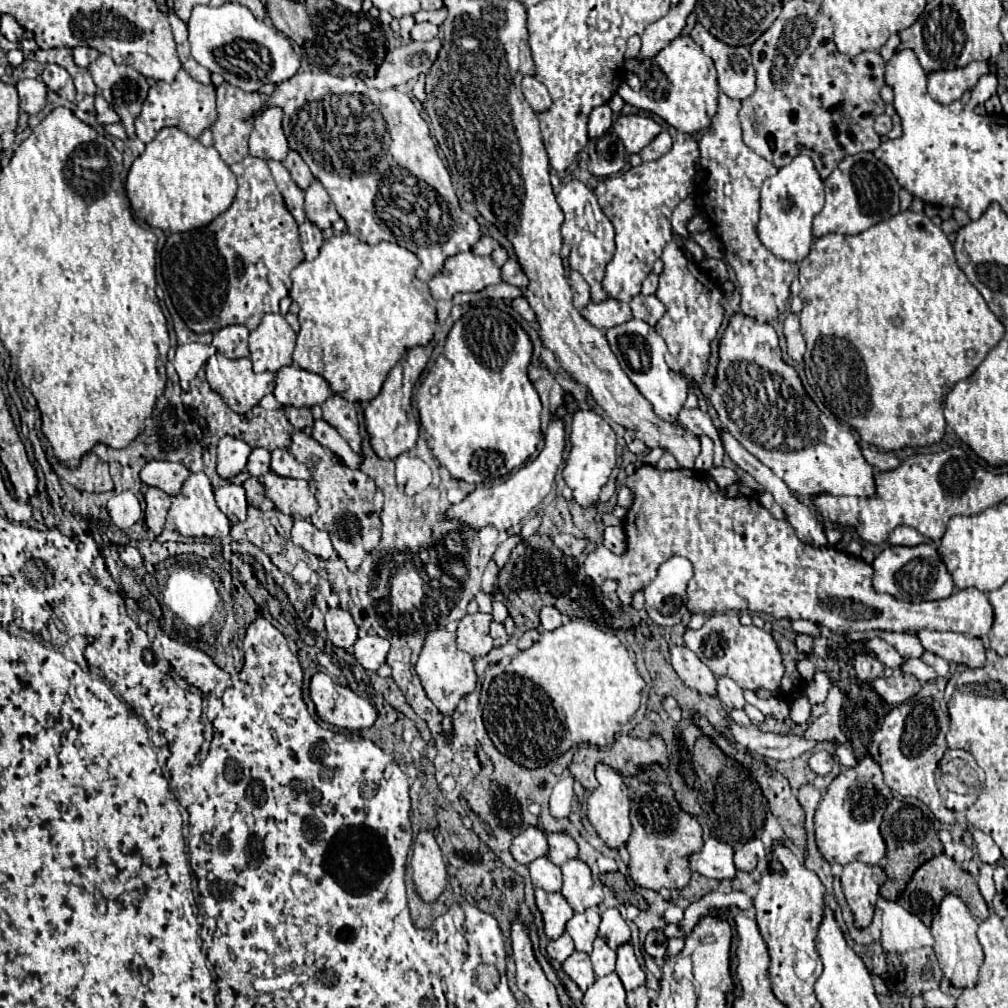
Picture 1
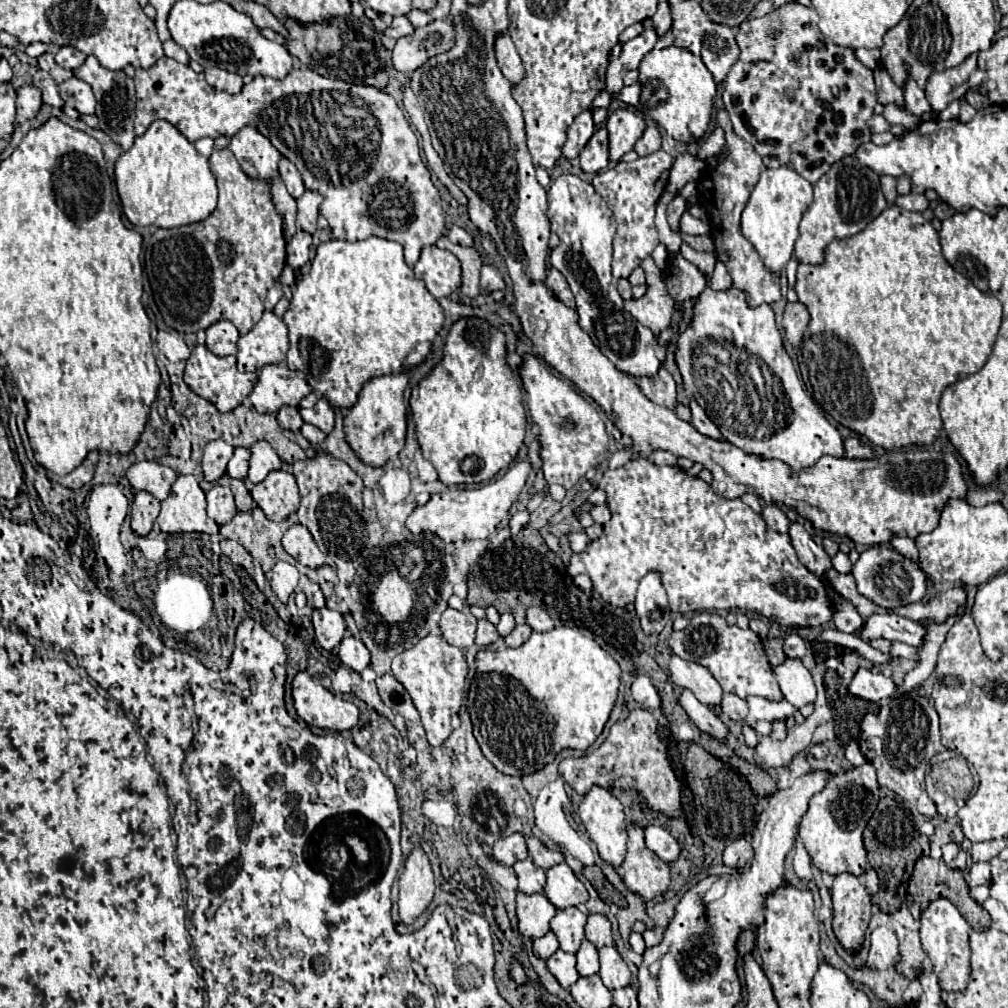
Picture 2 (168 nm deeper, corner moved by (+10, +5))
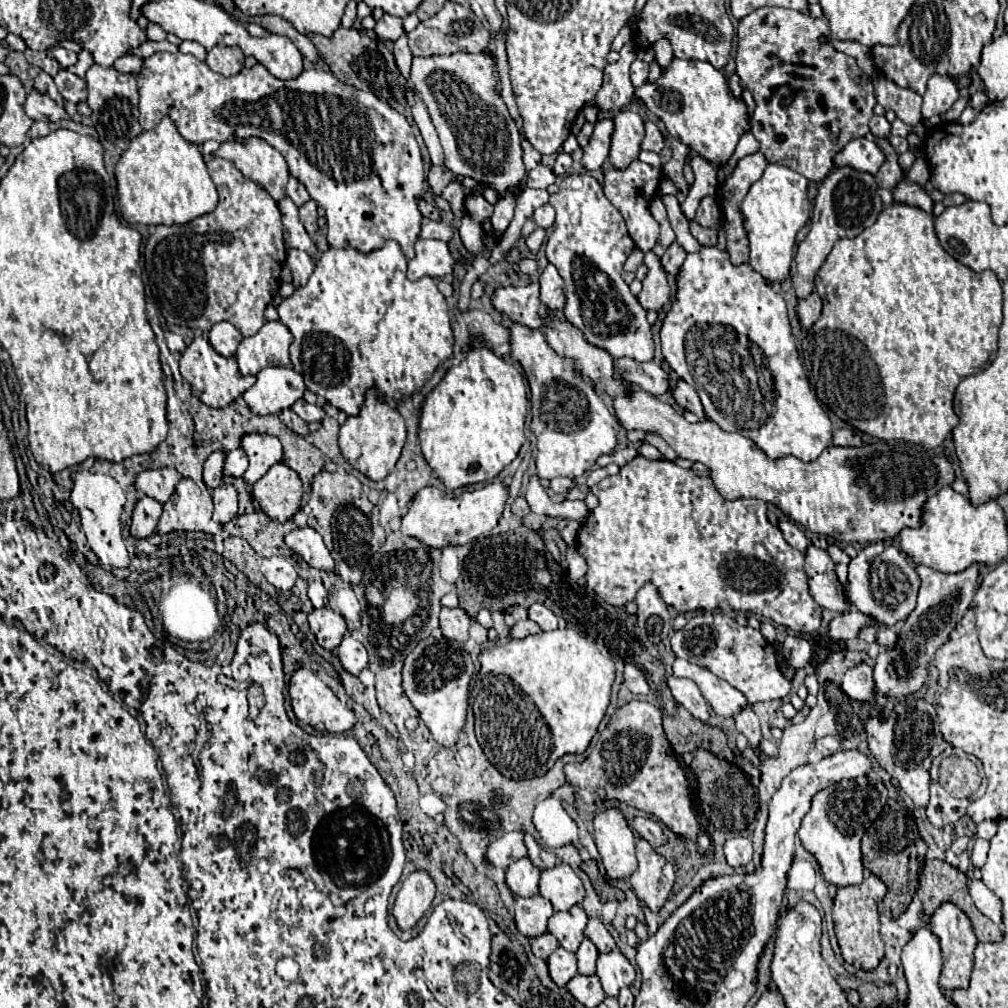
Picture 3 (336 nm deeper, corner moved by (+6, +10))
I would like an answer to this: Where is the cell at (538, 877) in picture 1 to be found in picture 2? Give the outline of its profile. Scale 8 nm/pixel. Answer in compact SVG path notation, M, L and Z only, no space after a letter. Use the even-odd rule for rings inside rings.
M530 857L522 859L522 861L516 861L514 863L514 871L518 875L518 889L522 893L540 893L546 885L546 871L544 869L538 869L534 865L534 861L530 861Z

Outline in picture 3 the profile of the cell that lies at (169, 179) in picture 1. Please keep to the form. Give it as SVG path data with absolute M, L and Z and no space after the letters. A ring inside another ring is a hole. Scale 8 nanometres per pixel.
M164 116L156 128L142 132L130 142L130 148L120 156L114 174L118 208L128 224L186 224L212 212L218 204L216 186L198 146L184 140L168 116Z

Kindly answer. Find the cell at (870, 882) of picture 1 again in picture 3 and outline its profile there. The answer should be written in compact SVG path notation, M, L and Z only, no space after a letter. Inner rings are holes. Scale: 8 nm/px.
M866 874L860 886L838 888L838 894L834 898L834 934L838 938L842 958L854 968L874 970L884 958L884 942L880 938L880 922L878 922L878 904L882 902L884 894L886 886L874 874Z

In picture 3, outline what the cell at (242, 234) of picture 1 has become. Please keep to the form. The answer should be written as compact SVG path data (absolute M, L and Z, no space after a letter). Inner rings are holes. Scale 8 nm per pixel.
M212 158L208 172L218 190L218 206L200 218L182 226L156 226L144 246L144 270L156 306L168 324L200 328L204 336L222 320L232 322L242 336L254 336L264 324L264 310L280 288L280 270L286 260L286 246L282 240L282 220L278 204L272 196L250 182L242 172L224 158Z

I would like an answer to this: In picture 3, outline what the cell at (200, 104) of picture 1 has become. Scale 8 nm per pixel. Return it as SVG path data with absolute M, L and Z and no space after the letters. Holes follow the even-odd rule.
M156 52L146 58L138 74L138 92L138 120L144 131L152 130L166 114L174 120L182 138L196 146L206 140L226 142L258 136L276 148L284 156L290 174L302 182L310 198L326 210L330 248L372 252L382 248L386 240L396 240L404 256L408 260L414 258L414 242L418 240L422 222L416 198L422 196L426 182L420 148L406 118L372 92L348 86L324 70L304 70L298 78L282 82L260 62L252 68L242 68L236 76L222 76L212 72L206 62L180 52Z

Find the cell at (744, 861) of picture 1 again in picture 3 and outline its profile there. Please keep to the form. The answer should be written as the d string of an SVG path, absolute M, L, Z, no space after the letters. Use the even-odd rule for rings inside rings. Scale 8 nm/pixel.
M738 835L732 840L728 840L724 844L724 854L726 854L726 862L732 868L740 868L746 866L752 860L753 847L750 838Z

